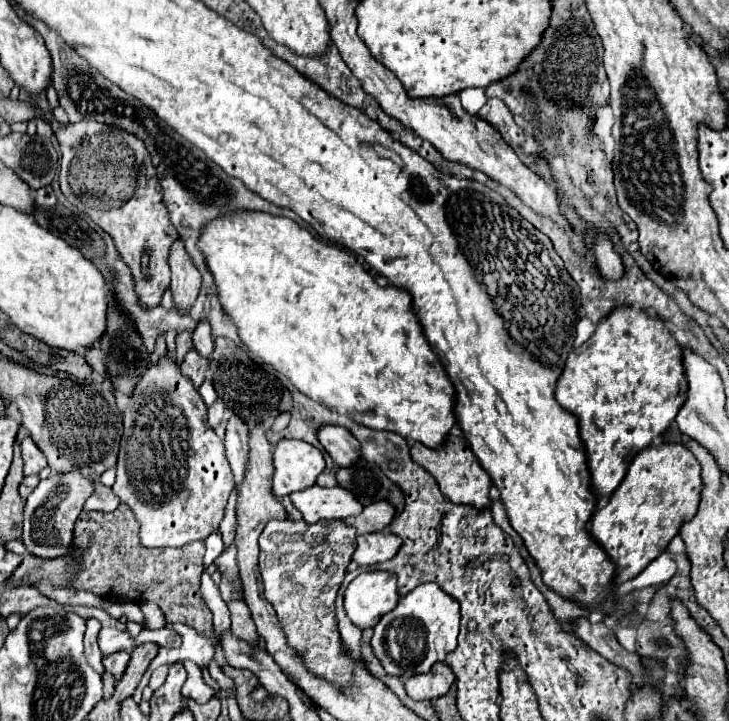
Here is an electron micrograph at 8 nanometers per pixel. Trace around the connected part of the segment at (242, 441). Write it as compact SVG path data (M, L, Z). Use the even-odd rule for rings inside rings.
M231 413L229 421L227 421L227 433L225 433L225 451L227 451L227 459L231 463L237 487L245 479L245 469L247 469L247 459L249 459L247 439L249 439L247 425L237 415Z

